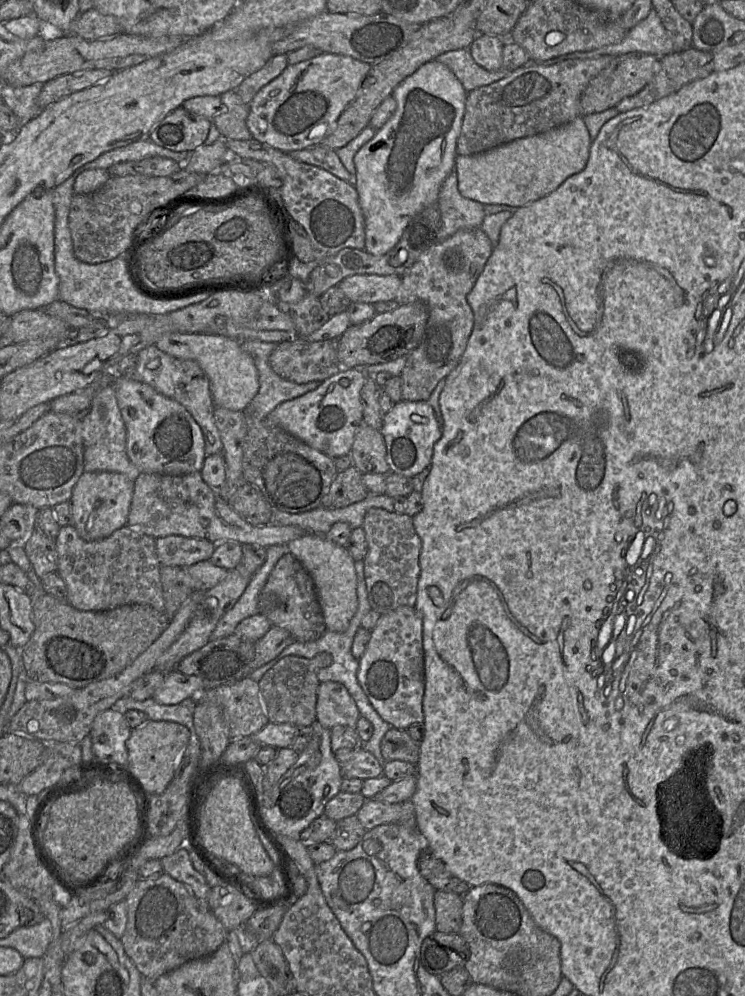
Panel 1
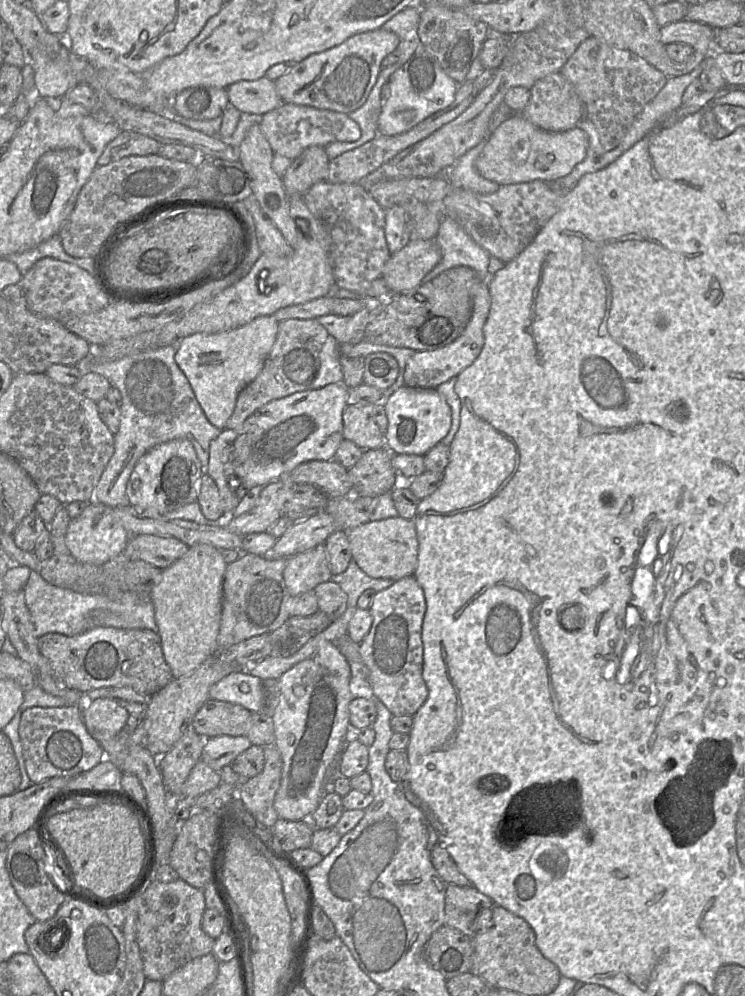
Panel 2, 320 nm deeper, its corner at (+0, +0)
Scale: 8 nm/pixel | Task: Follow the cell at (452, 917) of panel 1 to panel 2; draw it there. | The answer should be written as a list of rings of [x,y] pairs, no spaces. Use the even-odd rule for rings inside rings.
[[[450,884],[445,895],[445,924],[473,938],[490,925],[494,905],[473,886]]]

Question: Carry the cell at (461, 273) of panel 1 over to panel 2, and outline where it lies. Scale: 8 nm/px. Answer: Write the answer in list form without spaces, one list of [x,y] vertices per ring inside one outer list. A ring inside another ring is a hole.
[[[487,281],[473,287],[472,315],[463,333],[452,343],[433,351],[417,351],[408,358],[404,370],[404,386],[411,388],[434,388],[457,377],[470,366],[480,354],[484,345],[483,327],[487,320],[491,297]]]

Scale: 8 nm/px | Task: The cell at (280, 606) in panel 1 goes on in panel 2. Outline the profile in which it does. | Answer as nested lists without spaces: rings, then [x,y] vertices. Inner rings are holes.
[[[324,543],[286,558],[283,579],[291,597],[313,590],[331,577]]]

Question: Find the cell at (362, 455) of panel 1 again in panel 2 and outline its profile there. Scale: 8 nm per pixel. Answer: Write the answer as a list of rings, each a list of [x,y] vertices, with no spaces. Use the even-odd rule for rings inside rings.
[[[347,405],[343,411],[343,437],[363,450],[386,445],[385,435],[374,421],[374,405]]]

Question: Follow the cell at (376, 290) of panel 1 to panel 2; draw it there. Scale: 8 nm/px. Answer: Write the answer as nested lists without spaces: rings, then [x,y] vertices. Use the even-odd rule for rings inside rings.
[[[434,239],[409,240],[398,252],[393,253],[383,267],[381,278],[385,281],[390,294],[401,294],[421,285],[423,277],[441,260],[441,251]]]

